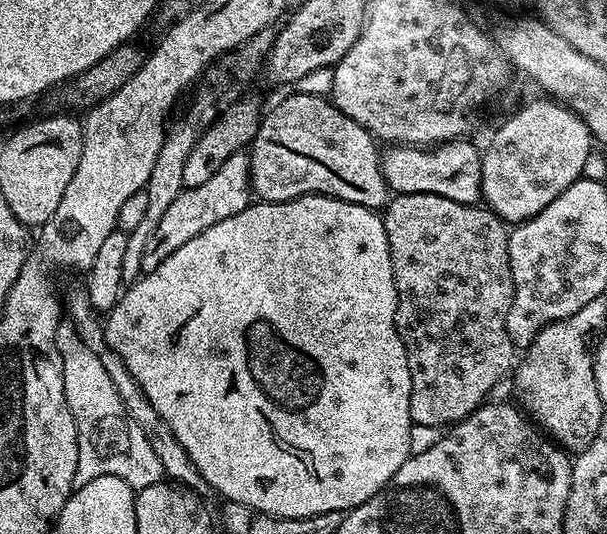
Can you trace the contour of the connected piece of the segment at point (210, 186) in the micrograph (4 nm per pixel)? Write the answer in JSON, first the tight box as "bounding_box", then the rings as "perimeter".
{"bounding_box":[142,151,251,273],"perimeter":[[[241,151],[233,154],[210,179],[205,180],[200,186],[183,188],[182,192],[176,195],[176,199],[169,204],[163,218],[148,239],[147,246],[144,247],[142,273],[156,271],[156,267],[160,267],[160,263],[164,263],[164,259],[168,259],[172,251],[184,247],[188,239],[196,239],[200,231],[208,231],[208,227],[220,223],[220,219],[240,215],[240,211],[244,211],[251,203],[250,159]]]}

